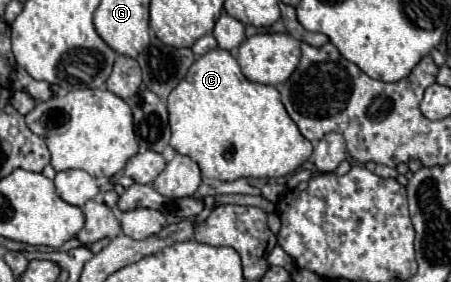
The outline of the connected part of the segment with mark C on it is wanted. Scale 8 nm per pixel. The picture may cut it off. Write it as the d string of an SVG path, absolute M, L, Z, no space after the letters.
M220 48L210 50L208 54L200 56L194 66L190 66L186 78L182 78L182 82L168 96L168 114L172 128L170 146L176 152L192 158L206 178L222 182L232 182L238 178L280 178L292 174L312 154L310 140L302 138L298 126L286 114L278 90L274 86L246 80L236 58Z

